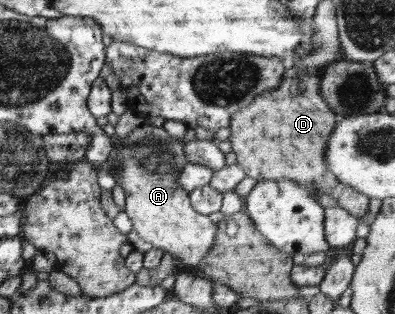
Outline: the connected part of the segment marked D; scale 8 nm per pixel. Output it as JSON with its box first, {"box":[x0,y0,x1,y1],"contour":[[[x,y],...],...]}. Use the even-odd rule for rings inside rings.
{"box":[229,65,340,196],"contour":[[[286,65],[279,86],[273,90],[263,92],[255,98],[253,104],[247,108],[239,108],[231,114],[229,127],[231,130],[229,141],[235,152],[239,166],[243,167],[246,176],[261,180],[293,180],[311,188],[320,194],[331,196],[335,194],[339,179],[331,173],[331,169],[325,165],[325,152],[329,144],[329,134],[333,132],[336,122],[340,119],[331,111],[331,107],[325,103],[319,92],[320,72],[317,68],[299,68]]]}

